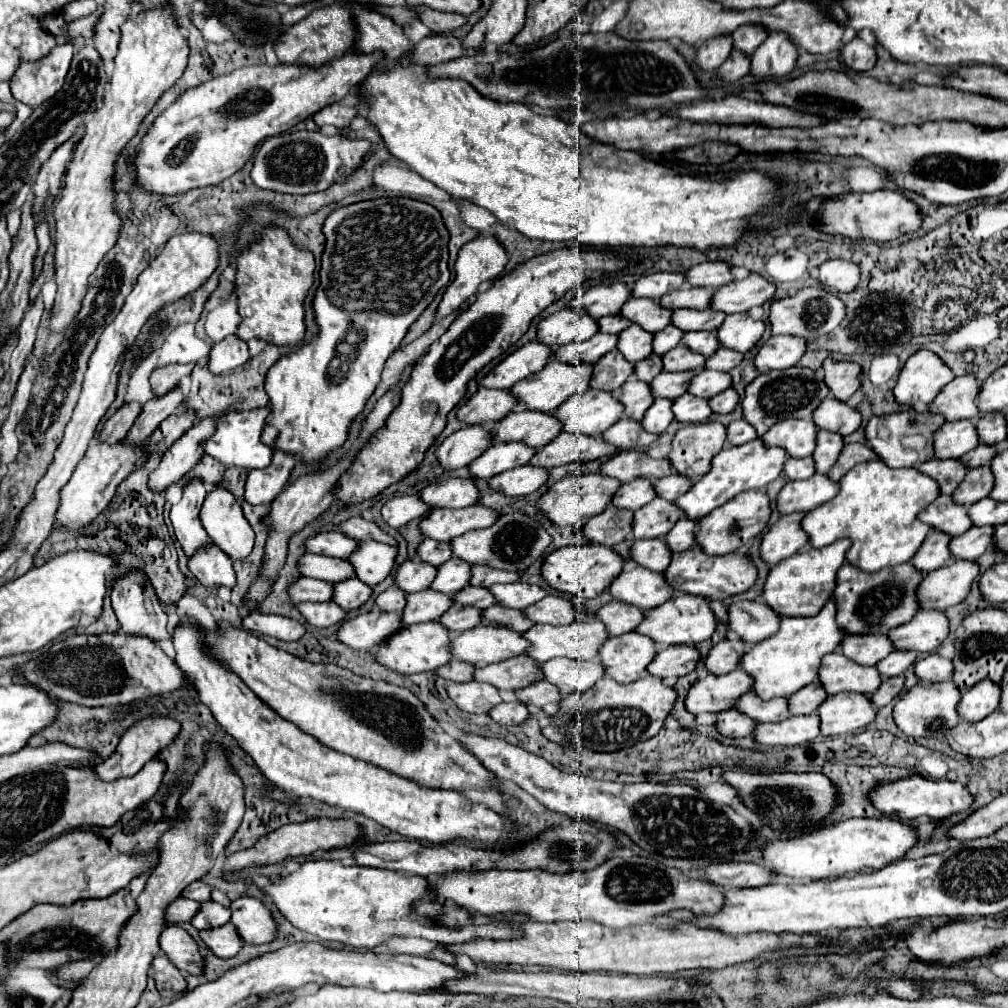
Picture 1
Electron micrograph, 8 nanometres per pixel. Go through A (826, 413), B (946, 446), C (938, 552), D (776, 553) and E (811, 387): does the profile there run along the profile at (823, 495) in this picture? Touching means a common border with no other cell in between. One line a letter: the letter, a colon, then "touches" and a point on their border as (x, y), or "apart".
A: apart
B: apart
C: apart
D: touches (794, 511)
E: apart

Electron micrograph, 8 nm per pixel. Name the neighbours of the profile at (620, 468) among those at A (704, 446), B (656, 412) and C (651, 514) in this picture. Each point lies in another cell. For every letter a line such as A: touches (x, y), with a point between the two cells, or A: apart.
A: touches (671, 464)
B: apart
C: apart

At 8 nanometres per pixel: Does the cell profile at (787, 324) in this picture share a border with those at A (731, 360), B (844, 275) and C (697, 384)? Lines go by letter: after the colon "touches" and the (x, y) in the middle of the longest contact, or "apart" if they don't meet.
A: apart
B: touches (831, 290)
C: apart

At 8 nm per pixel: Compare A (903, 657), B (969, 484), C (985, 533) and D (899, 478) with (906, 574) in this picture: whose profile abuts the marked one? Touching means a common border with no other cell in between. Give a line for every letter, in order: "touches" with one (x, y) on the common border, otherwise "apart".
A: apart
B: apart
C: apart
D: touches (878, 570)

